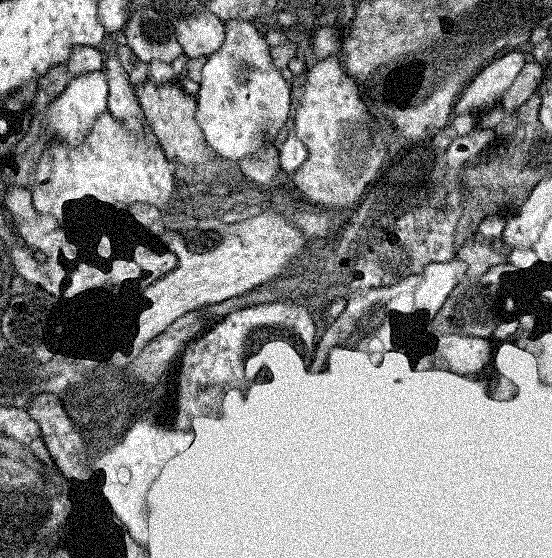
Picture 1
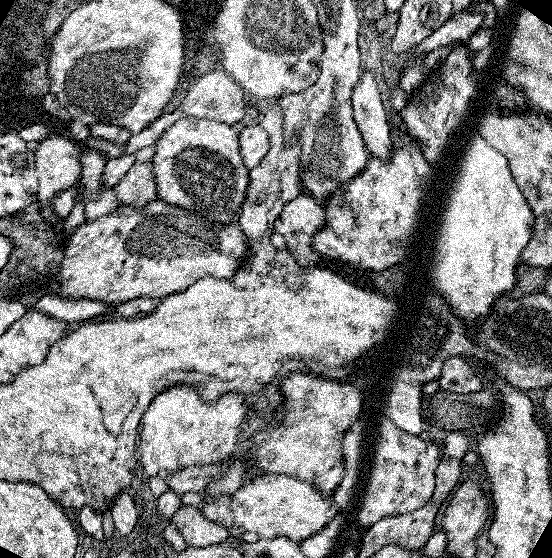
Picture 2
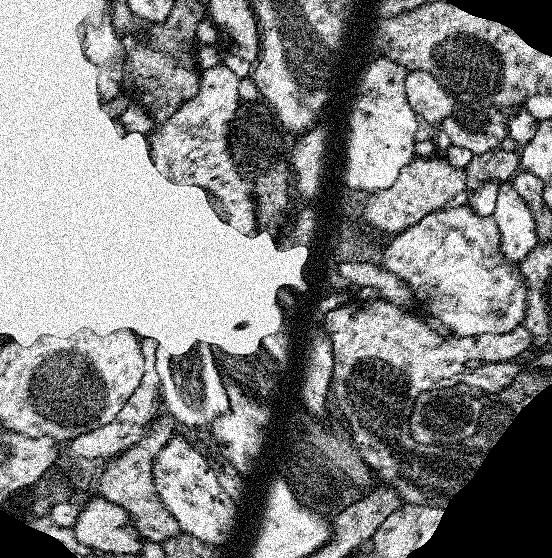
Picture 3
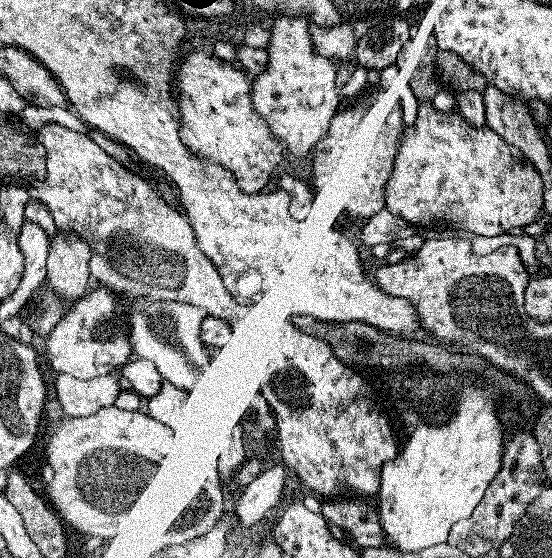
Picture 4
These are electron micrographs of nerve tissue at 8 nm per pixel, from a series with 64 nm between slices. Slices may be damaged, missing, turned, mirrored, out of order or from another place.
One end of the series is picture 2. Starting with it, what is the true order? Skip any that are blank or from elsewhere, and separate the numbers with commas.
2, 4, 3, 1

